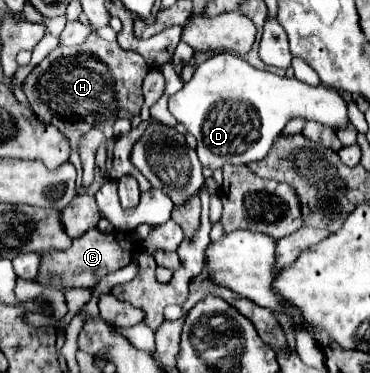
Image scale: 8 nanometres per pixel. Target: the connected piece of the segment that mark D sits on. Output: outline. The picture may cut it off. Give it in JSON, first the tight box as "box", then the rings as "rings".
{"box":[168,52,350,170],"rings":[[[216,52],[202,62],[184,88],[168,98],[168,108],[196,138],[198,160],[210,170],[226,164],[250,164],[264,158],[280,130],[292,118],[314,120],[336,130],[350,124],[348,102],[338,90],[256,70],[234,52]]]}

